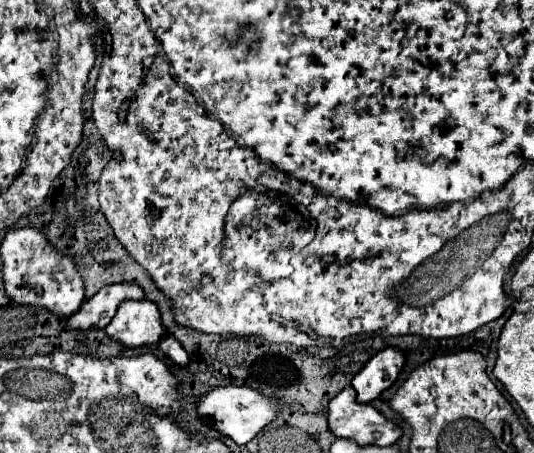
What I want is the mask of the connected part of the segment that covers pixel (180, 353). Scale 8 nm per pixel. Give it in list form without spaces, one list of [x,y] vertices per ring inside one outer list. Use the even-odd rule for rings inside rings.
[[[169,340],[169,348],[167,348],[167,354],[171,356],[171,360],[179,366],[185,366],[189,362],[189,354],[185,352],[185,348],[177,342],[177,340]]]

